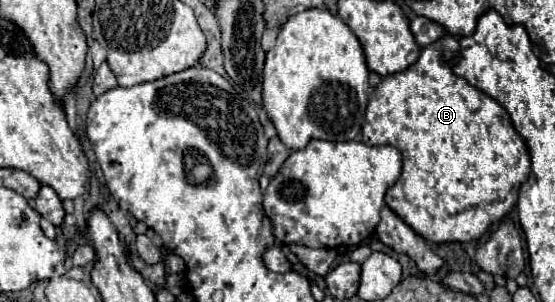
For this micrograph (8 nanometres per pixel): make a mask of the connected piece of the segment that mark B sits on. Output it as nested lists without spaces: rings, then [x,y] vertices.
[[[449,33],[423,47],[417,63],[381,79],[369,97],[363,125],[363,143],[391,145],[403,155],[403,173],[385,193],[385,203],[425,241],[433,243],[479,239],[491,223],[509,213],[517,201],[519,187],[531,173],[527,145],[515,131],[505,107],[467,81],[461,81],[447,65],[447,61],[459,57],[459,53],[459,39]]]

